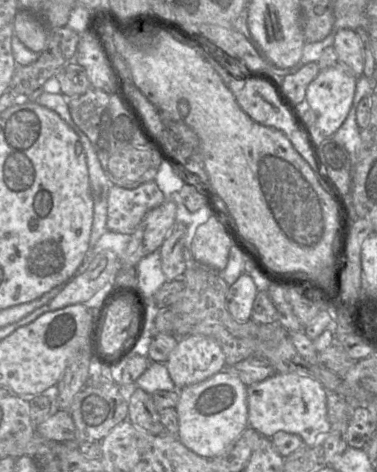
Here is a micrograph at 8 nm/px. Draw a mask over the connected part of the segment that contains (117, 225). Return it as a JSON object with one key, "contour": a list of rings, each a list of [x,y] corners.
{"contour":[[[155,181],[134,189],[111,185],[107,198],[107,230],[131,235],[144,216],[165,201]]]}

